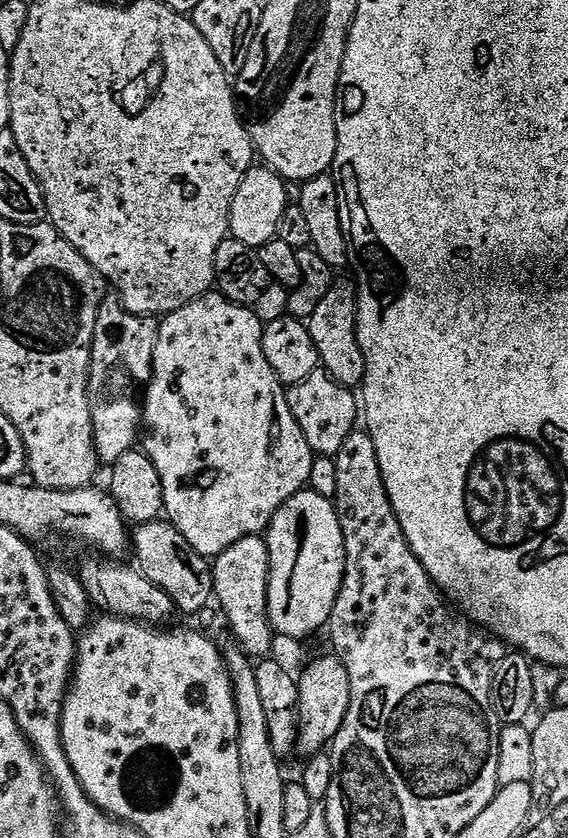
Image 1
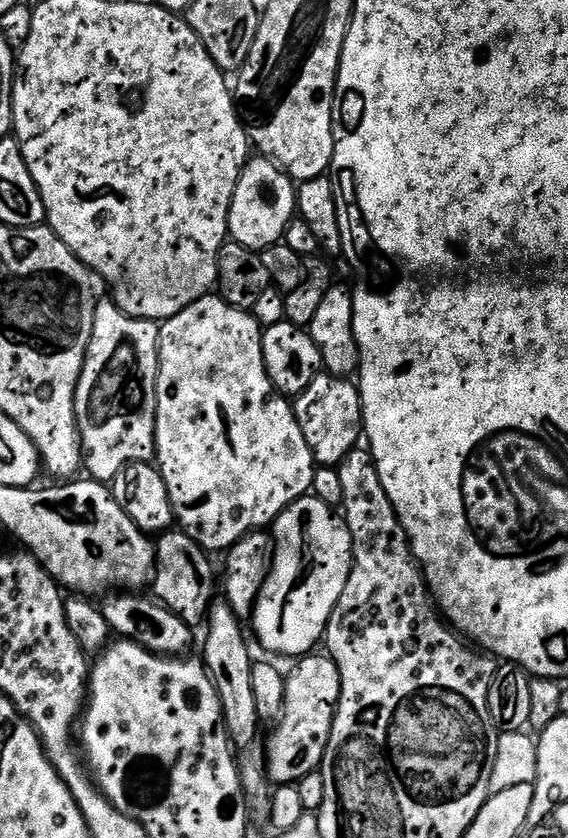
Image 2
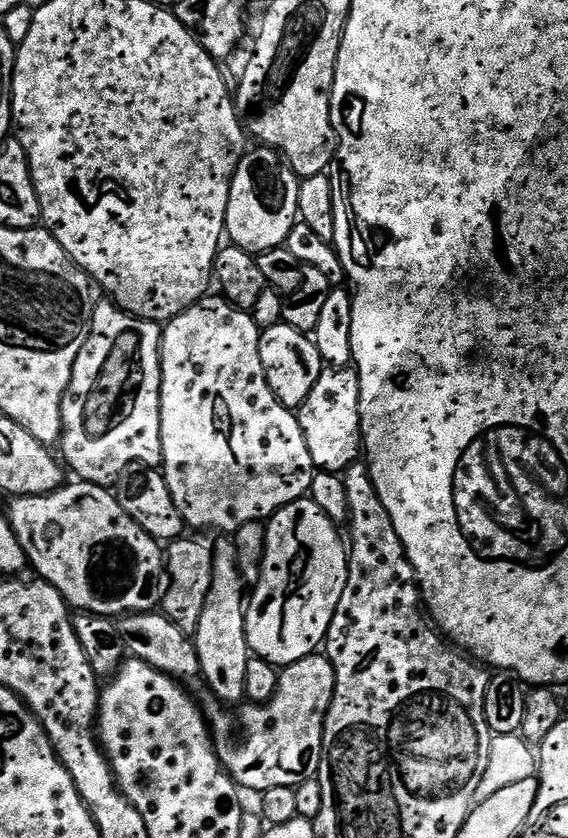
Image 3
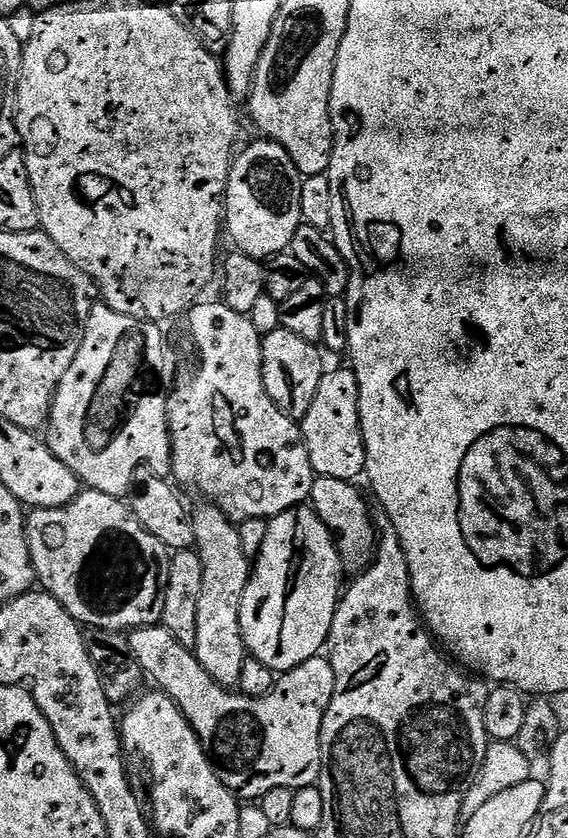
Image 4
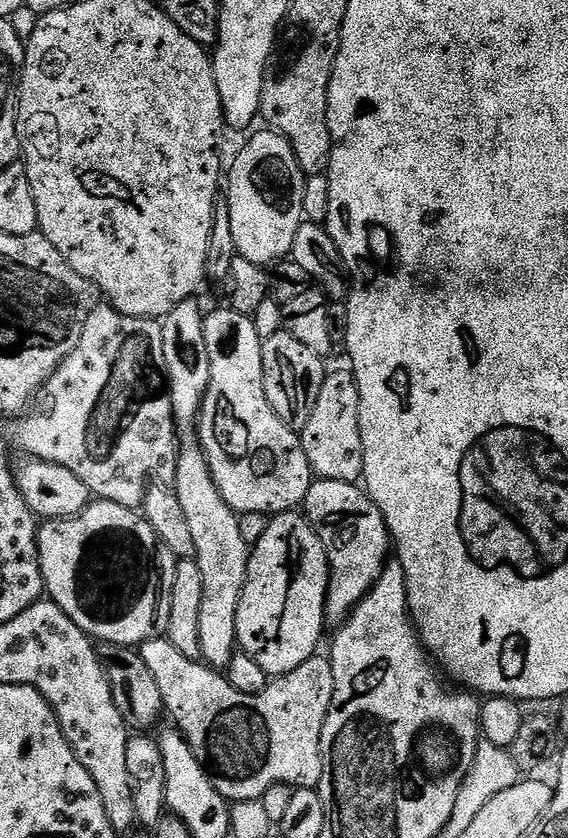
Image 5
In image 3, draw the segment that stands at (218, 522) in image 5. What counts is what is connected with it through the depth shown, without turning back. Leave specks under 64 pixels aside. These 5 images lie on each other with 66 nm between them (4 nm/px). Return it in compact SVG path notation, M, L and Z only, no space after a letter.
M228 538L217 540L220 541L215 541L212 550L210 594L206 594L206 606L202 606L202 618L198 621L194 643L200 663L200 676L208 683L212 691L209 693L225 706L236 706L246 697L246 662L250 658L244 625L246 592L240 585L242 577L235 543Z

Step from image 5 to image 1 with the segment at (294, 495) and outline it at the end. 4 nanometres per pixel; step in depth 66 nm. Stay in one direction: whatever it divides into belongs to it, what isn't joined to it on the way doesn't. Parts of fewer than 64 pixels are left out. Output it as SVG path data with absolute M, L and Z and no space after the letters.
M209 294L199 296L194 302L182 306L177 312L170 312L159 321L160 333L156 335L156 349L152 363L152 381L148 384L142 400L142 451L154 462L158 478L162 478L162 494L167 519L206 558L221 556L234 542L247 536L259 536L271 524L274 514L291 496L305 491L314 453L306 442L298 422L288 405L285 385L281 384L276 372L264 353L264 325L251 307L230 302L225 296Z

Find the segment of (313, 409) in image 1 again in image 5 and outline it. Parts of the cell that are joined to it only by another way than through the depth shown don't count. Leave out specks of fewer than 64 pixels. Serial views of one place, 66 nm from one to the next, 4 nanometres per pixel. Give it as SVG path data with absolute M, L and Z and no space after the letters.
M329 371L325 375L322 390L318 390L318 402L314 402L314 410L310 414L310 422L306 422L306 426L302 429L302 443L313 473L319 479L354 484L363 477L364 451L362 450L362 430L360 429L360 399L356 378L351 371Z

